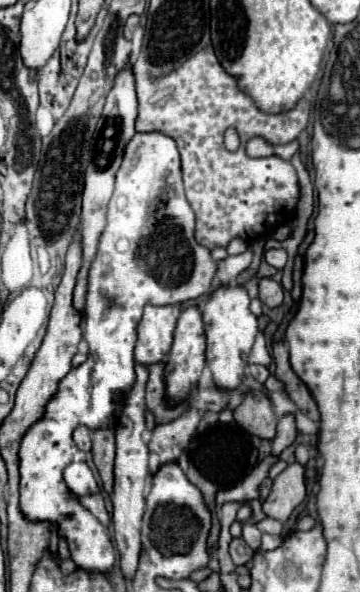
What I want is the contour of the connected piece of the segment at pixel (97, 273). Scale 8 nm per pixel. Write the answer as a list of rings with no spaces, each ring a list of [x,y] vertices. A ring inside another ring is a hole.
[[[135,133],[135,137],[127,143],[125,147],[125,159],[123,159],[123,165],[117,173],[117,183],[115,183],[115,193],[109,201],[109,211],[107,211],[107,227],[101,235],[101,241],[99,241],[99,251],[97,251],[97,257],[91,265],[91,271],[89,271],[89,291],[87,291],[87,305],[85,305],[85,321],[83,321],[83,337],[87,339],[89,343],[89,357],[83,365],[79,365],[77,369],[71,369],[61,381],[59,381],[59,387],[57,387],[57,393],[49,399],[49,405],[45,407],[45,417],[41,417],[41,421],[37,421],[37,425],[31,425],[25,433],[25,437],[21,439],[21,447],[19,447],[19,493],[21,493],[21,513],[25,513],[25,519],[27,521],[49,521],[51,525],[57,527],[57,533],[59,537],[65,537],[67,539],[67,545],[69,545],[69,551],[71,551],[71,559],[75,561],[75,565],[81,565],[81,569],[93,569],[93,573],[111,573],[113,565],[115,565],[115,549],[113,549],[113,543],[109,539],[109,533],[107,529],[101,525],[101,521],[91,513],[87,511],[79,499],[69,491],[69,487],[65,485],[63,481],[63,469],[67,467],[72,461],[74,454],[77,452],[77,446],[73,441],[73,429],[77,425],[87,425],[89,429],[105,429],[105,427],[111,427],[113,423],[113,417],[119,415],[121,411],[121,399],[119,395],[121,393],[127,393],[131,389],[131,385],[135,383],[135,359],[133,359],[133,347],[135,347],[135,341],[137,341],[137,333],[135,333],[135,327],[143,315],[143,307],[147,303],[151,305],[173,305],[173,303],[183,303],[183,301],[189,301],[189,299],[195,299],[199,295],[205,295],[209,293],[211,289],[211,281],[213,281],[213,275],[217,271],[217,263],[211,259],[209,255],[209,249],[207,247],[201,247],[197,241],[195,241],[195,215],[185,199],[185,193],[183,193],[183,179],[181,179],[181,159],[179,159],[179,151],[177,151],[177,145],[171,137],[165,137],[163,133]]]

